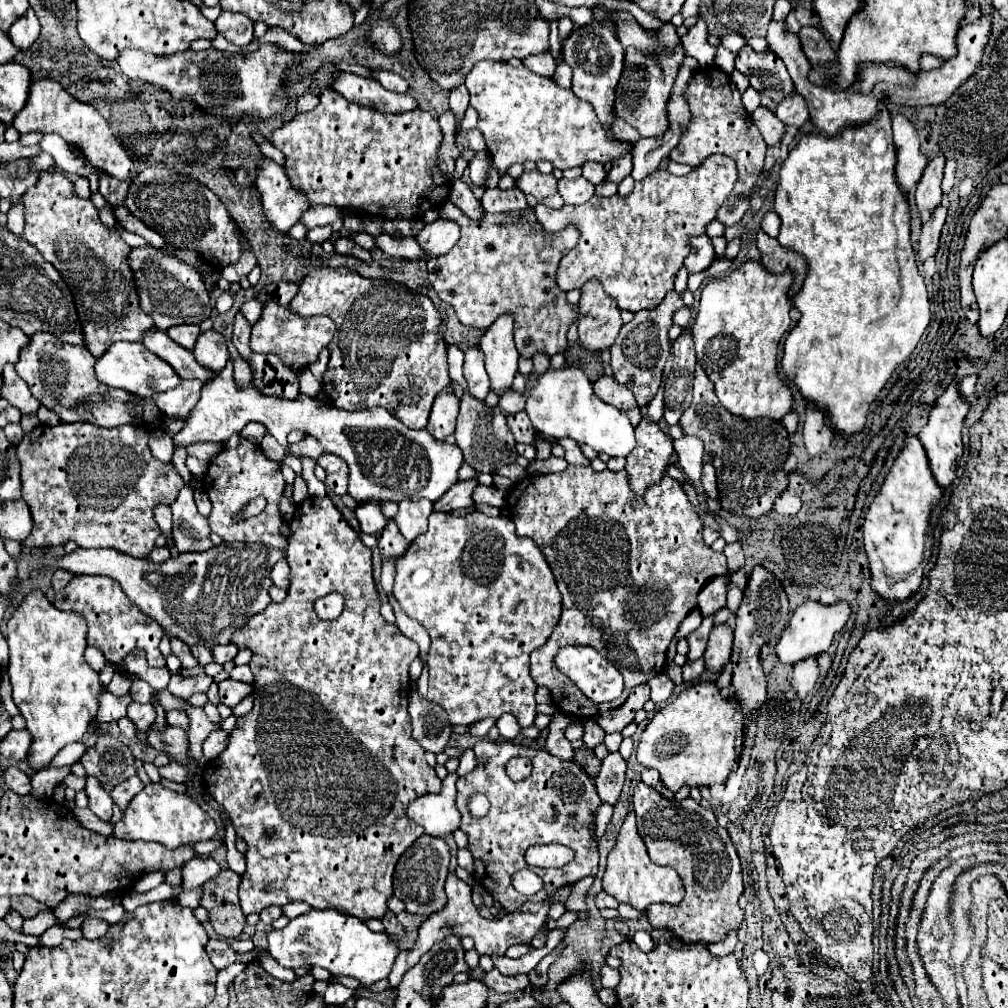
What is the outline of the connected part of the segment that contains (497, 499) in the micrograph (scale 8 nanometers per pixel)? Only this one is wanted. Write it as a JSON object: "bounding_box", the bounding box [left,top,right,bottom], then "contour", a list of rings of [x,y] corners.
{"bounding_box":[472,486,506,508],"contour":[[[478,486],[478,488],[474,490],[472,498],[474,498],[476,504],[484,502],[484,504],[498,506],[498,508],[502,508],[502,506],[506,504],[506,494],[500,492],[496,486]]]}

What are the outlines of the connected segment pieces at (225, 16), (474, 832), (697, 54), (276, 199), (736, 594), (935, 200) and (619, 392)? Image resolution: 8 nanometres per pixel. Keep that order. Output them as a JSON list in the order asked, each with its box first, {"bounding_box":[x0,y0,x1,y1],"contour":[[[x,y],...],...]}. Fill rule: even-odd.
[{"bounding_box":[214,12,252,48],"contour":[[[222,12],[218,16],[218,20],[214,22],[216,24],[216,30],[232,44],[244,48],[252,42],[252,20],[248,20],[246,16],[242,14],[236,14],[236,12]]]},{"bounding_box":[456,738,600,912],"contour":[[[502,738],[480,740],[474,744],[474,752],[478,764],[470,774],[458,780],[456,806],[462,814],[460,830],[464,830],[470,838],[470,852],[476,866],[474,878],[486,888],[486,892],[490,892],[500,906],[514,912],[528,900],[542,902],[550,892],[556,892],[566,884],[572,884],[584,876],[596,876],[598,846],[592,840],[592,824],[600,798],[588,774],[576,762],[566,762],[548,754],[546,750],[534,750]],[[512,756],[526,756],[532,760],[532,774],[522,782],[512,782],[506,774],[506,764]],[[474,792],[482,792],[490,800],[490,812],[486,818],[476,820],[466,808],[466,802]],[[552,842],[570,846],[576,852],[576,858],[562,868],[534,868],[526,862],[524,854],[530,846]],[[524,868],[534,870],[544,882],[544,888],[534,896],[524,896],[512,886],[512,876]]]},{"bounding_box":[682,16,716,66],"contour":[[[698,16],[698,22],[692,28],[688,28],[688,32],[682,36],[682,44],[687,55],[696,58],[700,66],[714,64],[716,48],[708,44],[708,26],[702,16]]]},{"bounding_box":[258,160,312,232],"contour":[[[266,160],[258,172],[258,192],[262,194],[262,204],[266,208],[268,220],[280,232],[288,232],[298,218],[312,208],[308,200],[302,196],[300,188],[292,188],[292,182],[284,174],[284,168]]]},{"bounding_box":[728,582,742,624],"contour":[[[728,582],[728,608],[730,608],[730,612],[732,612],[732,616],[730,616],[730,620],[728,620],[728,624],[732,624],[734,622],[734,612],[738,610],[738,606],[740,606],[740,600],[742,600],[742,588],[740,586],[736,586],[734,582]]]},{"bounding_box":[916,154,946,214],"contour":[[[936,154],[928,162],[928,166],[926,166],[926,170],[924,170],[924,174],[916,186],[916,204],[918,204],[920,214],[930,214],[942,200],[940,182],[942,182],[944,162],[946,162],[944,156]]]},{"bounding_box":[594,376,642,426],"contour":[[[600,376],[596,382],[594,382],[594,392],[600,400],[604,400],[606,404],[612,404],[616,408],[620,408],[628,418],[630,422],[636,426],[642,418],[640,414],[640,406],[636,404],[632,392],[628,388],[624,388],[622,384],[618,384],[614,380],[614,376]]]}]

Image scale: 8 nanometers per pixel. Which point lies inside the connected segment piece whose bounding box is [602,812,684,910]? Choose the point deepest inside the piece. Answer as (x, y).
(630, 876)

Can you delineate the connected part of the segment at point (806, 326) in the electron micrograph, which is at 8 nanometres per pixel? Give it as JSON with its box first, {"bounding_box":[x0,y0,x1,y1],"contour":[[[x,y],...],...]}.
{"bounding_box":[774,114,930,436],"contour":[[[882,114],[882,118],[876,118],[868,124],[862,126],[848,126],[836,136],[822,136],[818,132],[806,134],[800,138],[800,142],[790,150],[788,158],[780,166],[780,180],[776,186],[776,196],[774,196],[774,212],[780,216],[782,226],[778,234],[778,242],[784,248],[800,252],[808,260],[808,276],[804,280],[802,290],[794,296],[794,306],[800,310],[800,320],[796,326],[790,330],[786,342],[784,342],[784,358],[782,358],[782,370],[784,374],[796,384],[800,394],[814,404],[818,404],[822,410],[826,410],[832,416],[832,424],[840,434],[852,436],[862,432],[866,424],[866,416],[870,410],[870,404],[876,400],[888,378],[892,376],[894,368],[902,364],[916,348],[920,336],[924,334],[928,322],[930,322],[930,304],[928,304],[928,294],[926,294],[926,284],[924,278],[918,272],[916,266],[916,254],[910,242],[910,206],[906,200],[906,192],[900,188],[896,180],[896,148],[892,142],[892,122],[888,114]]]}

